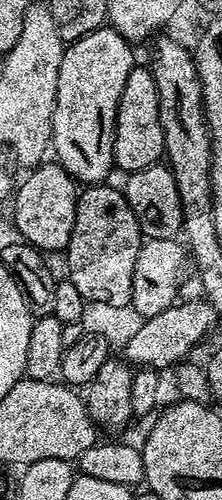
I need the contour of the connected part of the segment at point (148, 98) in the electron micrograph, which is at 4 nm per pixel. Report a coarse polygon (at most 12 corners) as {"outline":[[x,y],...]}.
{"outline":[[151,68],[118,99],[112,160],[127,175],[157,164],[164,137]]}

